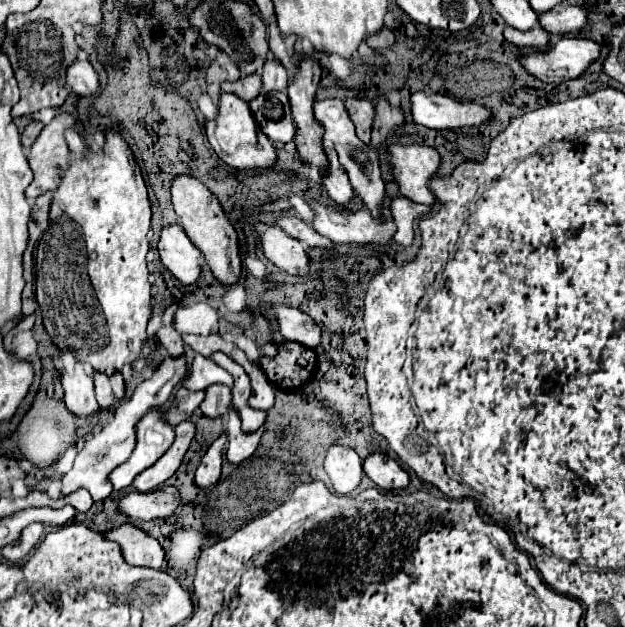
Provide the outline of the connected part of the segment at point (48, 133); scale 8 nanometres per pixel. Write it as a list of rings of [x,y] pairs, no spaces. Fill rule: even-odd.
[[[59,114],[41,130],[37,140],[33,142],[31,152],[27,156],[35,176],[25,190],[25,196],[29,200],[59,186],[59,176],[65,172],[69,158],[69,148],[63,132],[73,126],[75,118],[71,114]]]

